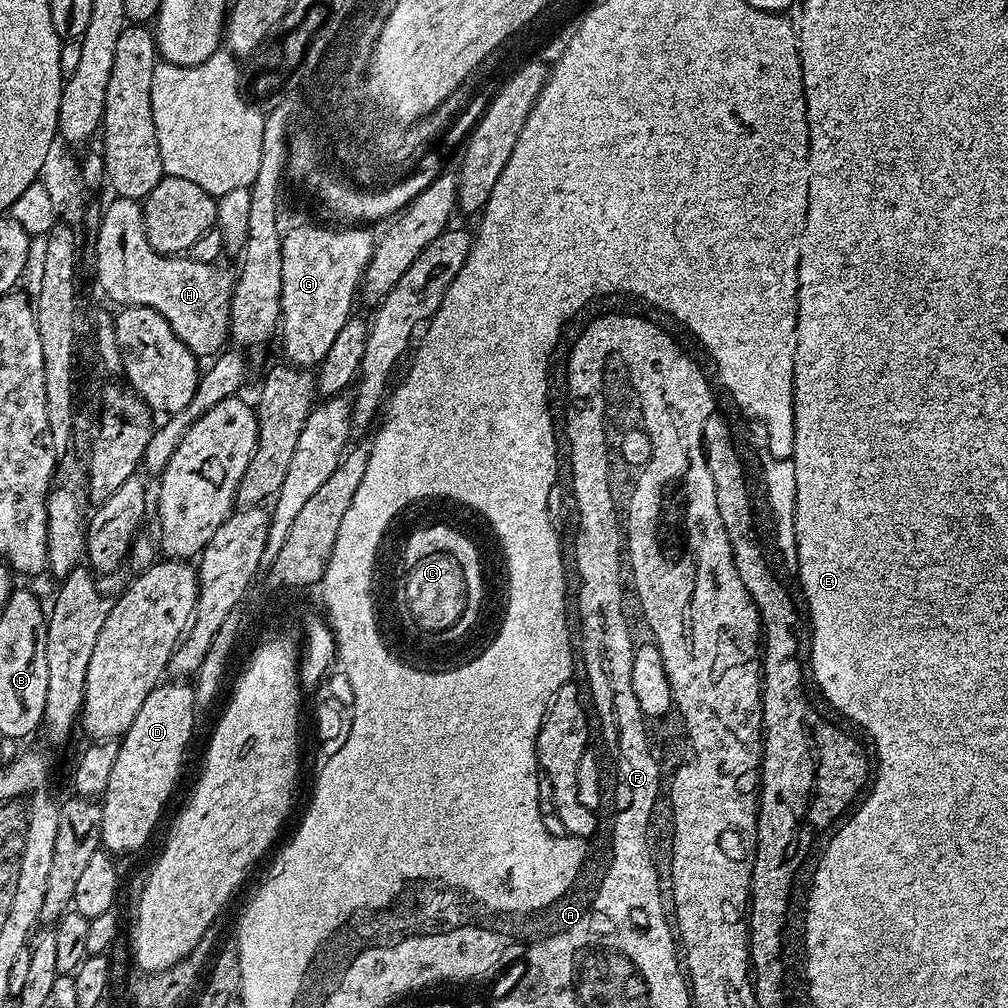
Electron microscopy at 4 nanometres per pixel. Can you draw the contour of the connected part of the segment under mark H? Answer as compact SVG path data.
M123 198L113 199L113 204L103 209L101 218L100 237L98 241L98 249L100 248L100 288L116 303L116 306L131 306L133 308L149 308L158 314L162 314L162 318L166 318L166 322L170 322L170 330L174 330L174 334L178 334L178 338L190 349L197 358L212 358L217 355L229 343L230 333L228 323L230 322L230 302L232 301L232 286L234 283L234 272L228 268L219 268L216 264L207 264L204 260L187 260L187 255L179 256L163 256L161 252L156 252L154 246L150 246L150 242L146 238L146 230L144 229L144 210L143 207L135 200L126 200Z

